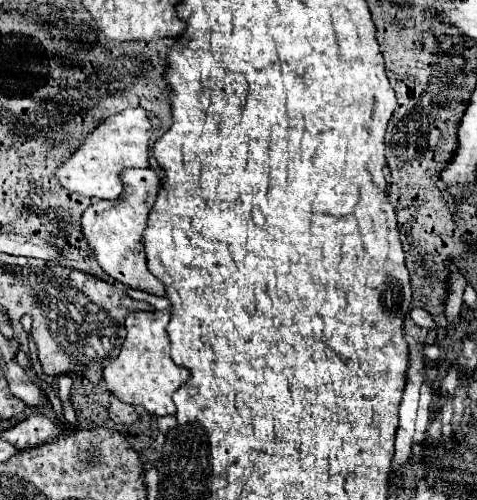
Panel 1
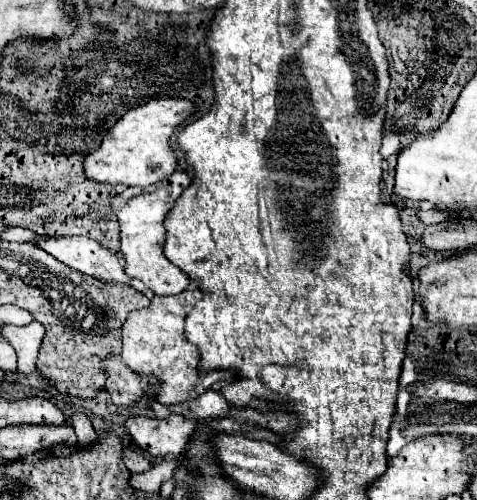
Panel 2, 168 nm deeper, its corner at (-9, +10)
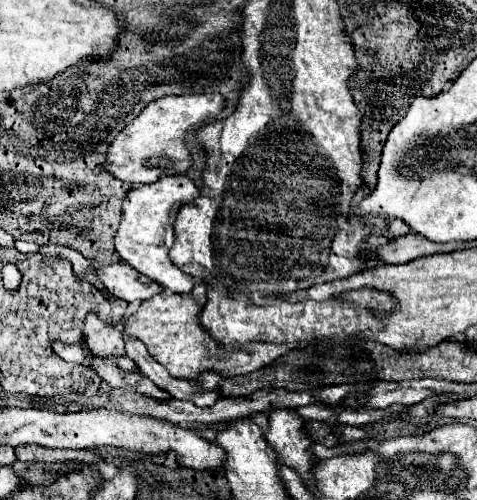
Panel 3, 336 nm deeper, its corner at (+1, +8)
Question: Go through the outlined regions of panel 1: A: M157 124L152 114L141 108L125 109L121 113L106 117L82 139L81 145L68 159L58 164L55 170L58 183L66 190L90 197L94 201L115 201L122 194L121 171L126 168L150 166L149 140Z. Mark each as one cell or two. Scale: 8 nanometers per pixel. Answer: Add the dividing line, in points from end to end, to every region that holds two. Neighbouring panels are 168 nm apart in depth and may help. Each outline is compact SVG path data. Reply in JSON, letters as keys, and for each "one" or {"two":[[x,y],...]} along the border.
{"A":"one"}

